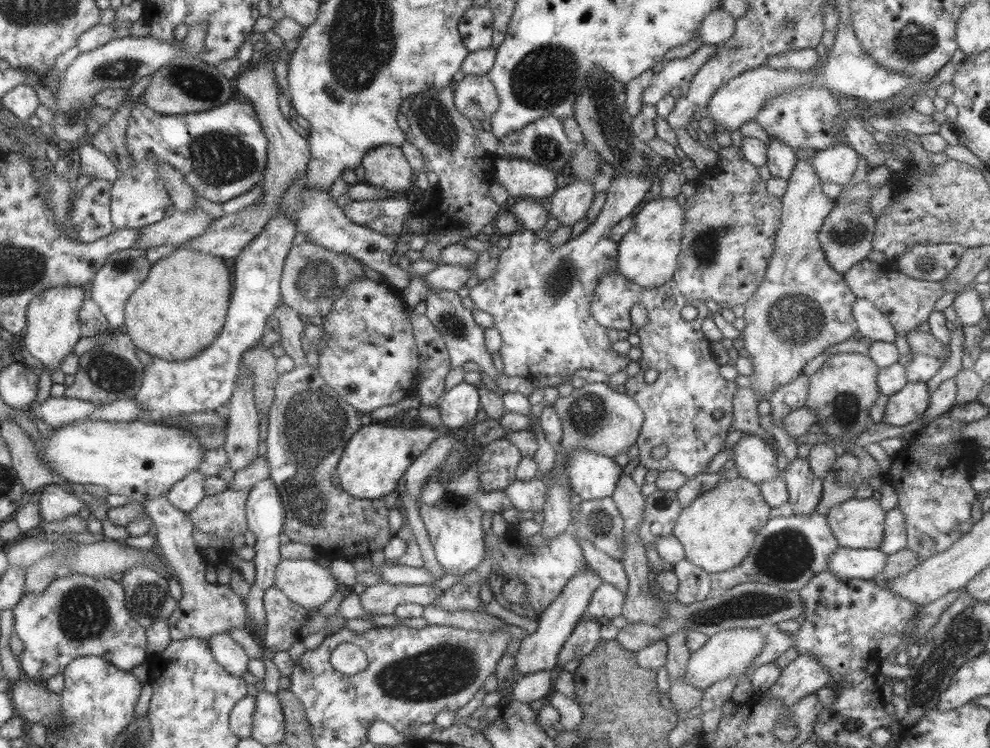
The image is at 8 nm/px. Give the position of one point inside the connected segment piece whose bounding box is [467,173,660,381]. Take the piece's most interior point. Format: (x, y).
(539, 297)

